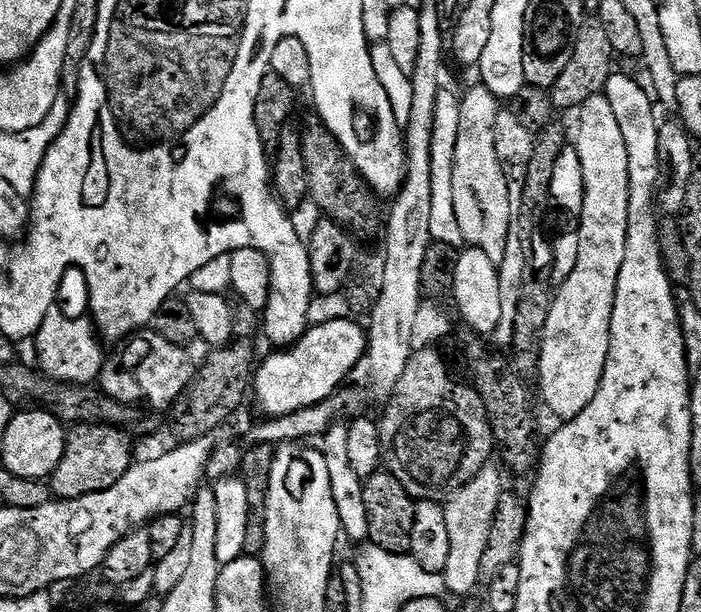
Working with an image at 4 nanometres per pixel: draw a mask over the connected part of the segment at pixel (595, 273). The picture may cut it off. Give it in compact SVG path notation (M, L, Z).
M601 94L590 98L579 109L580 125L574 132L574 146L578 150L578 159L582 162L582 178L584 179L584 201L582 202L582 214L578 217L578 262L574 262L574 270L570 270L570 278L566 278L559 285L558 291L552 298L552 309L546 318L546 330L544 340L540 344L540 366L538 369L538 381L540 380L540 396L544 404L557 416L557 421L567 422L573 420L590 402L594 402L594 394L598 394L598 386L604 377L606 370L606 358L610 354L610 318L614 314L614 298L618 290L618 274L622 274L622 262L626 262L626 234L630 222L630 158L626 154L626 138L622 138L622 129L618 126L618 117L614 109L610 107L608 97Z

